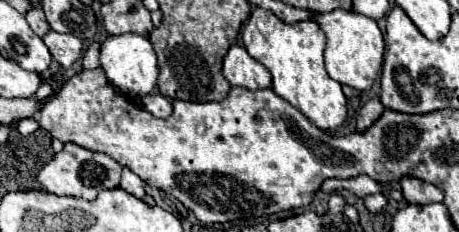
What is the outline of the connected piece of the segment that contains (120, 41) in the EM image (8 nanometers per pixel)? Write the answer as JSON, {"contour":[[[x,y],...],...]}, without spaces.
{"contour":[[[140,34],[108,36],[100,48],[100,64],[102,64],[108,80],[122,94],[126,94],[130,98],[142,98],[142,96],[150,94],[156,86],[156,78],[158,78],[156,54],[154,54],[154,48],[146,36],[140,36]]]}

